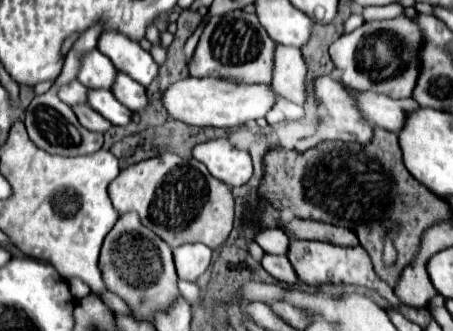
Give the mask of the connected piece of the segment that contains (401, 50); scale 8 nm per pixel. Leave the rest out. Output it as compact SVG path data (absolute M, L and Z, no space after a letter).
M398 16L394 20L366 22L354 32L340 36L330 46L330 56L342 72L342 84L350 90L372 90L390 98L410 98L418 78L416 54L420 48L420 32L416 28L410 18Z

